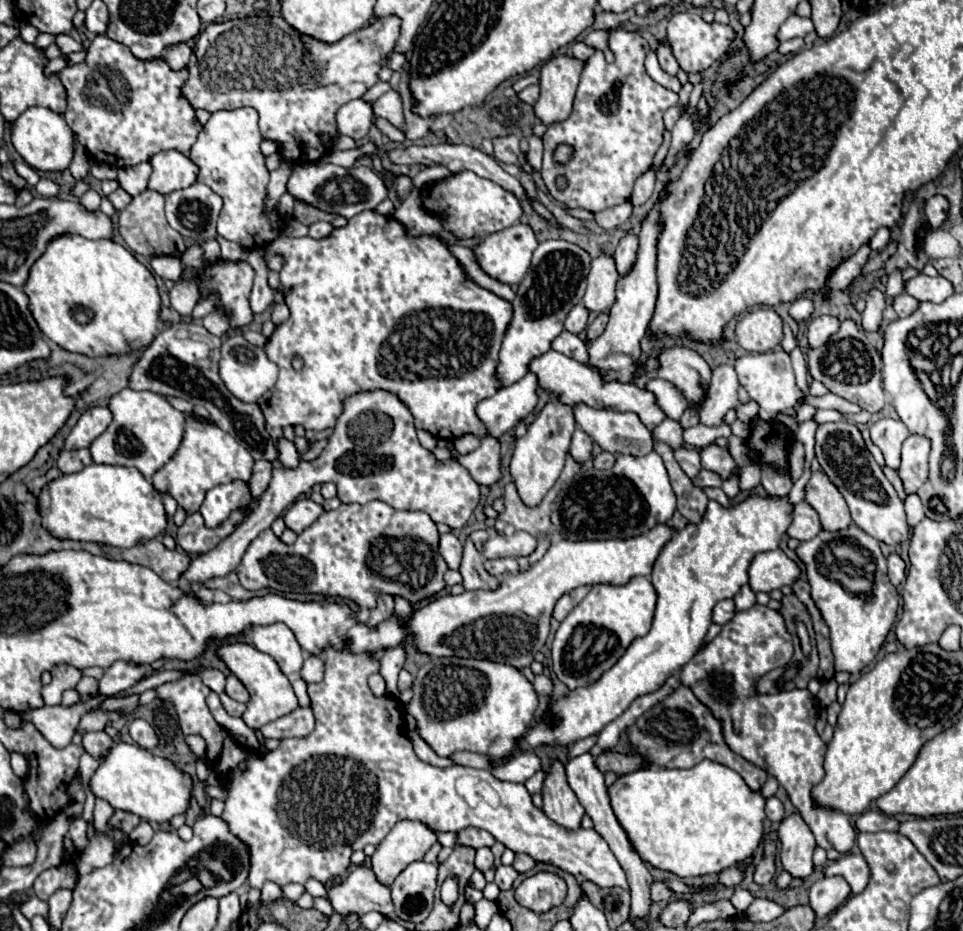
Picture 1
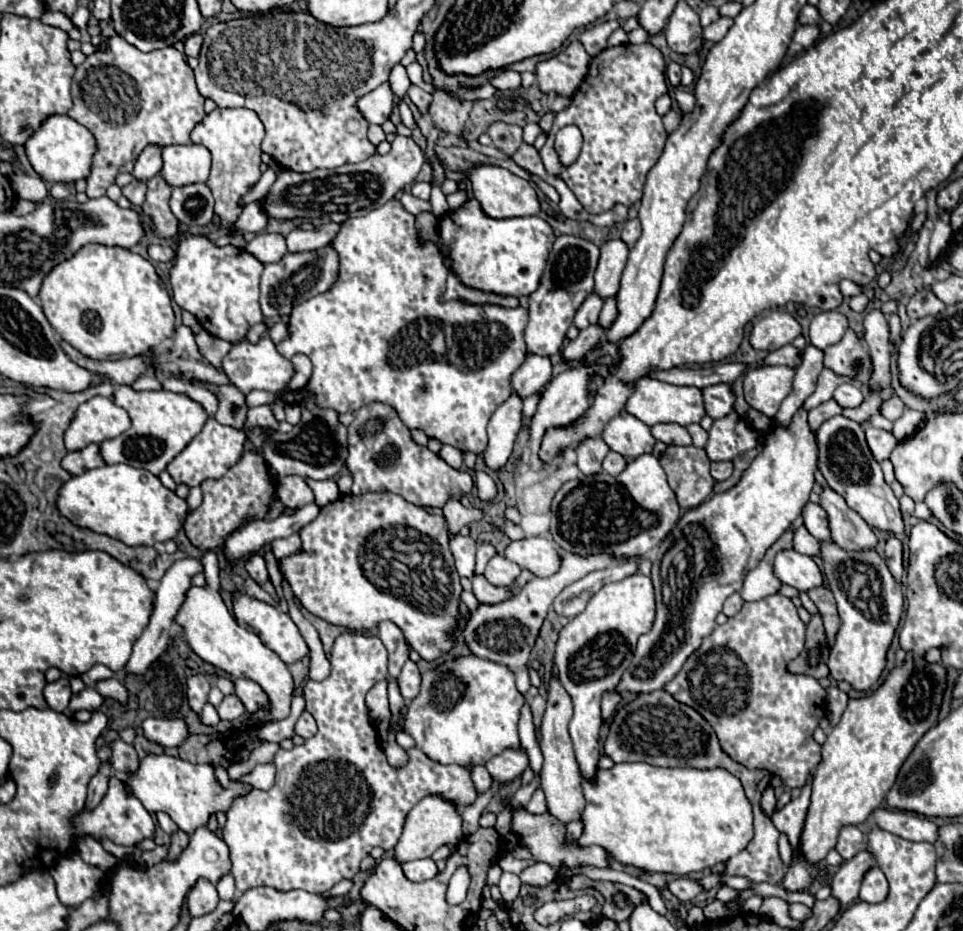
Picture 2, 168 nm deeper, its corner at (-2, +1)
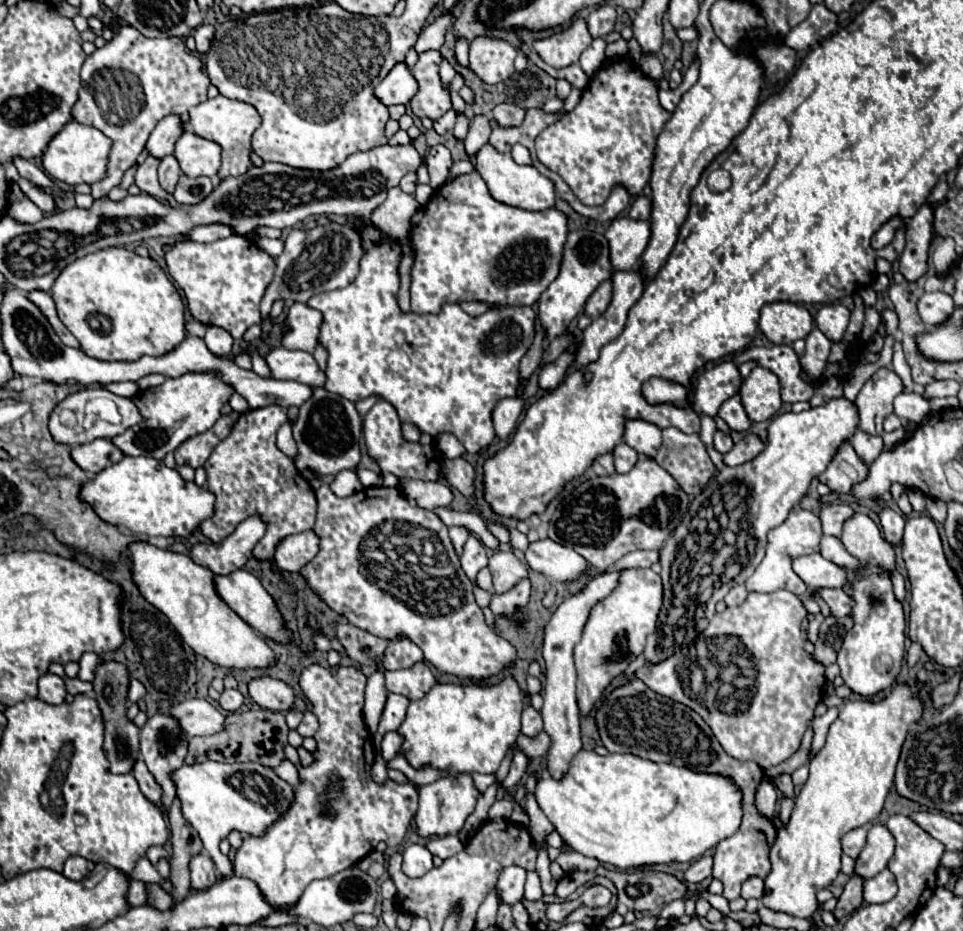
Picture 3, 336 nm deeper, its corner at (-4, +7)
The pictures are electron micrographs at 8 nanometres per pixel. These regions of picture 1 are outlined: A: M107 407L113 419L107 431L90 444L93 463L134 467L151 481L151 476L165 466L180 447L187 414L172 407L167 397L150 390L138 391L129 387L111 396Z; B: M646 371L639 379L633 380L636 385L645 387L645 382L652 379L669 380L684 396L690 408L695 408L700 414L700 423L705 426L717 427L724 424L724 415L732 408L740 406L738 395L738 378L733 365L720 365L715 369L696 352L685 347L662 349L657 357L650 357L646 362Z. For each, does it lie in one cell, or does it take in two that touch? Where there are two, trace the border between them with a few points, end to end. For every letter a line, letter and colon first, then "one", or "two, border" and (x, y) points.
A: one
B: two, border (711, 369), (705, 400), (699, 411)

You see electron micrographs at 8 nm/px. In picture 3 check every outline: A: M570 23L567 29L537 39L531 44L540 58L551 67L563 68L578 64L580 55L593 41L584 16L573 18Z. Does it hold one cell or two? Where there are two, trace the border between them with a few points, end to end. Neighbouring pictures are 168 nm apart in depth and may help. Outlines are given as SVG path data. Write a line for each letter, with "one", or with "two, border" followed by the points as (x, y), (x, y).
A: one

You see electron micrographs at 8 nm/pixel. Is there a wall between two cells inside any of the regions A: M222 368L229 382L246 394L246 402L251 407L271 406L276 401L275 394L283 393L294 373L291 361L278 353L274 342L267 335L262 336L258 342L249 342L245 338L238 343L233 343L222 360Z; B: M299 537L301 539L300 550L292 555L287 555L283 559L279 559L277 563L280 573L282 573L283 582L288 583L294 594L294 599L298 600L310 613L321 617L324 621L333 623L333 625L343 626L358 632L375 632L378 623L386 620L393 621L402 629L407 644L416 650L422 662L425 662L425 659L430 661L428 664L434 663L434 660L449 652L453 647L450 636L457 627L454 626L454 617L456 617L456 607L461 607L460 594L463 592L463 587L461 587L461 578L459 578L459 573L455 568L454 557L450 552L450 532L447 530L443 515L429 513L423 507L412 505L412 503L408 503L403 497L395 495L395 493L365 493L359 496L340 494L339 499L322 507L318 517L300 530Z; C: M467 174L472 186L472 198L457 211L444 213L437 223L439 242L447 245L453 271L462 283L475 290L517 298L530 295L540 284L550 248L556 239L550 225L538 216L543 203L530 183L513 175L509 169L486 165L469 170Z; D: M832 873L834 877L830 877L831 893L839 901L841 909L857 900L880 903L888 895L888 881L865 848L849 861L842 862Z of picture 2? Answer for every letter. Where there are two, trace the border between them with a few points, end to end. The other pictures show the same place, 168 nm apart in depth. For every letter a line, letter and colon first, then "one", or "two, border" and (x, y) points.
A: two, border (246, 394), (254, 389), (268, 390), (274, 394)
B: one
C: two, border (472, 198), (477, 200), (479, 207), (491, 218), (524, 215), (537, 216)
D: two, border (875, 864), (862, 876), (858, 889), (859, 899)

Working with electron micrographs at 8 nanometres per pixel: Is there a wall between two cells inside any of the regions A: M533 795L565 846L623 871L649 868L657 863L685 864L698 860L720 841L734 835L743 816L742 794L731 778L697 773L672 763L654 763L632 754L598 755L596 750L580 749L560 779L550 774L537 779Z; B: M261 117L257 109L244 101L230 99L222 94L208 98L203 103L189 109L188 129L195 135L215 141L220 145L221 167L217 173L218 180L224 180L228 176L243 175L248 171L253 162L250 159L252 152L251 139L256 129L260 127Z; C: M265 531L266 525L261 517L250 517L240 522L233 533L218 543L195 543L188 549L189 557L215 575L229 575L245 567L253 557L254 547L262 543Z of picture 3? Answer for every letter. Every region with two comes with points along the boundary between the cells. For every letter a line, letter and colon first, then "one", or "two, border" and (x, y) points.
A: one
B: one
C: one

